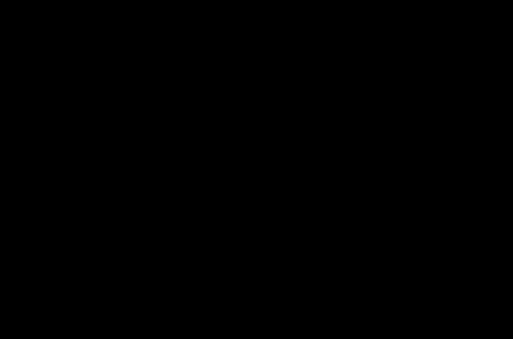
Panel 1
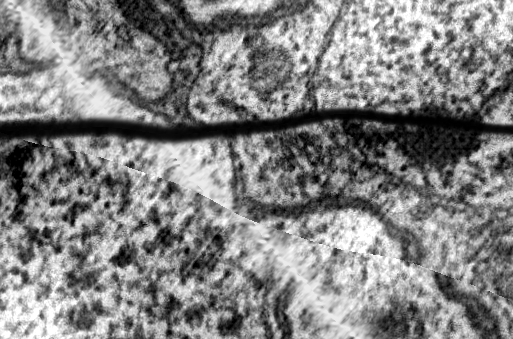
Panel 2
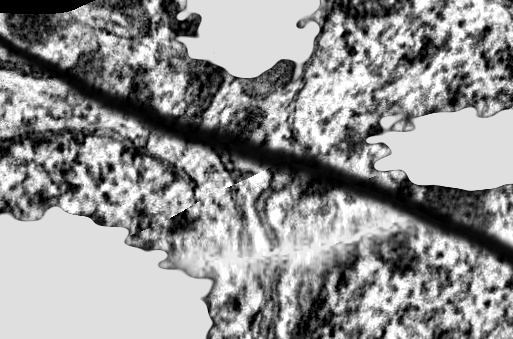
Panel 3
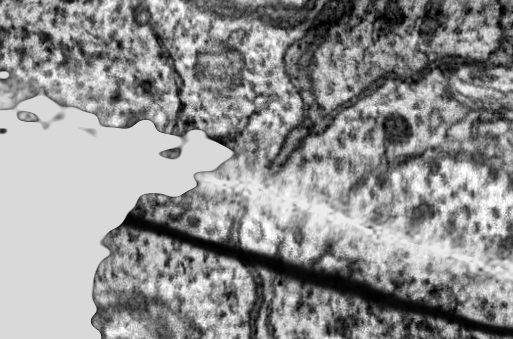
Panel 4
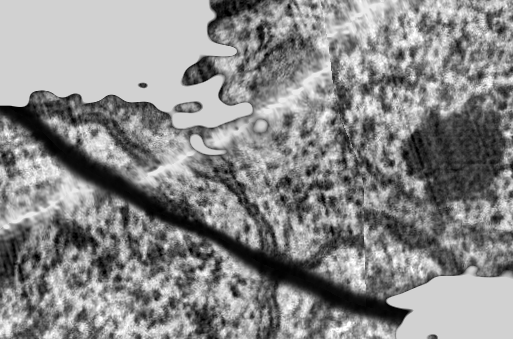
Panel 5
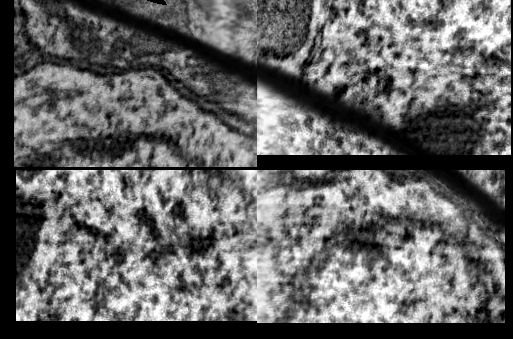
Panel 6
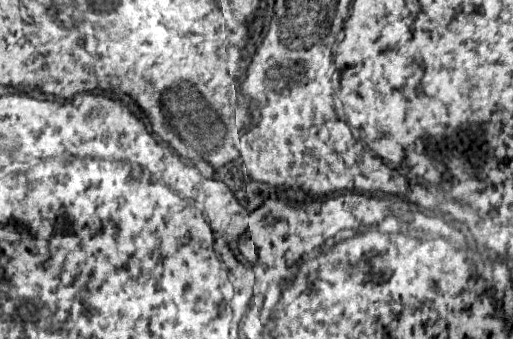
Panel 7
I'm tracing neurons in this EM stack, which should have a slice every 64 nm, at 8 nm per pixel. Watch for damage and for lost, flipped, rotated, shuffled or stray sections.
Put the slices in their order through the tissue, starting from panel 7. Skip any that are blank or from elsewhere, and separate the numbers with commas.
7, 3, 6, 5, 4, 2

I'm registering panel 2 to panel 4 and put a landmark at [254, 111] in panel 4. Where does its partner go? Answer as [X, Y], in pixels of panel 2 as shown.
[236, 104]

